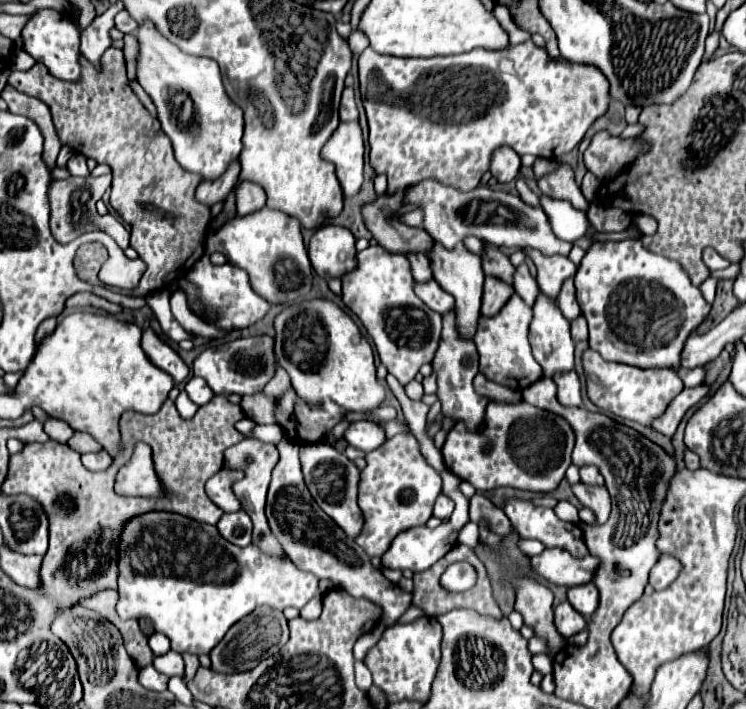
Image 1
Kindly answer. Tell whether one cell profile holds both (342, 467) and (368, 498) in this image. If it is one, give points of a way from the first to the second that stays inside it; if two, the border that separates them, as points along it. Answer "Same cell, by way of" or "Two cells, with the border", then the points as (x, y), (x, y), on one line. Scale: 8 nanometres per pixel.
Two cells, with the border (355, 540), (360, 534), (362, 534), (364, 527), (364, 517), (361, 508), (358, 504), (358, 490), (361, 476), (360, 471)

